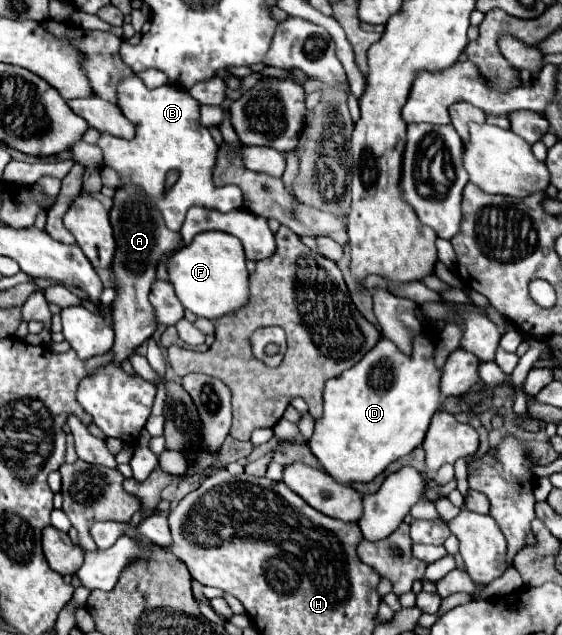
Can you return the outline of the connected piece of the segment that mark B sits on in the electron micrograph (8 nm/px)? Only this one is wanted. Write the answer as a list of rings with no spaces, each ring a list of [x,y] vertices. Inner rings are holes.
[[[131,76],[131,78],[121,80],[121,84],[117,88],[117,96],[119,96],[117,106],[133,122],[137,134],[135,134],[133,140],[123,140],[123,138],[111,136],[111,134],[101,134],[99,146],[103,148],[103,154],[105,154],[105,166],[119,172],[121,184],[133,182],[133,184],[141,186],[149,196],[153,196],[159,210],[161,210],[161,214],[163,214],[163,218],[165,218],[165,224],[171,230],[181,228],[187,210],[193,208],[193,206],[211,208],[211,210],[219,210],[219,212],[231,212],[231,210],[241,208],[243,198],[241,198],[241,190],[237,190],[237,186],[217,188],[213,184],[213,170],[215,170],[215,162],[217,162],[217,144],[211,138],[209,130],[205,126],[201,126],[201,122],[199,122],[199,102],[195,98],[189,98],[187,90],[181,90],[177,86],[171,86],[171,84],[149,90],[139,80],[139,76]],[[171,170],[177,170],[179,176],[177,176],[177,182],[165,192],[165,180],[167,180],[167,174]]]

